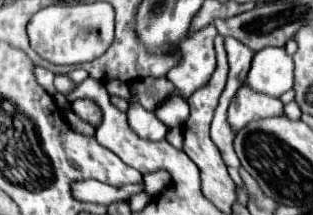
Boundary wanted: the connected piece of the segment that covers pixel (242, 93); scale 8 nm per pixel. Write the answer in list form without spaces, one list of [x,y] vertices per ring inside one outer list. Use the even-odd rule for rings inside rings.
[[[243,83],[243,87],[233,97],[227,112],[227,121],[235,131],[241,131],[249,121],[273,117],[283,113],[283,103],[275,97],[263,95],[259,91],[251,91]]]

